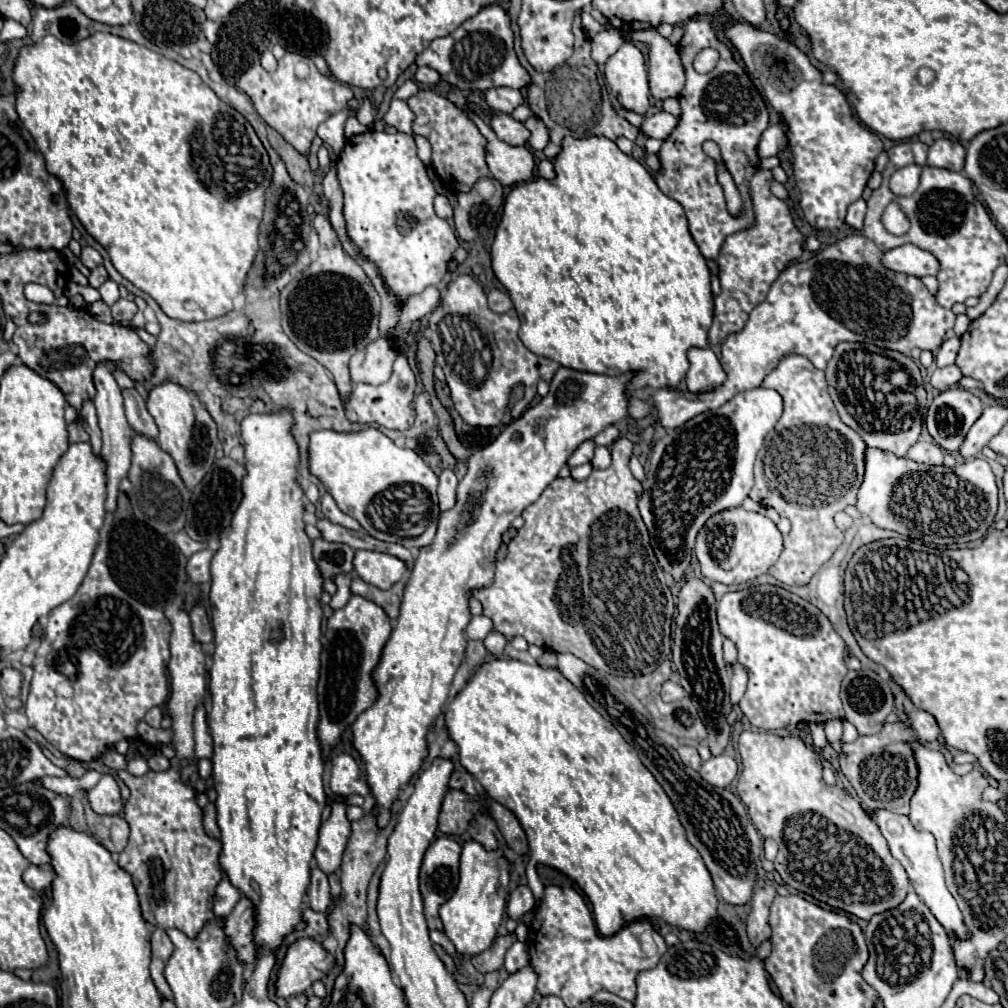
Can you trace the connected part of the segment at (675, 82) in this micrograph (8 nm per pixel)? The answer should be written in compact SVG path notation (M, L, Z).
M634 30L632 40L644 42L648 48L648 76L650 92L658 100L678 96L684 88L684 68L680 62L678 46L662 38L656 30Z

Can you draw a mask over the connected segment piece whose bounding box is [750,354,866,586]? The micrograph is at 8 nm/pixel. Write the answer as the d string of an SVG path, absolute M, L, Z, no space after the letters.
M790 354L790 356L782 358L780 364L778 364L778 366L776 366L776 368L774 368L774 370L762 380L760 386L772 388L772 390L776 390L776 392L782 396L782 400L784 400L784 414L782 414L782 418L778 420L776 428L764 438L764 446L762 446L762 450L758 452L756 466L754 466L756 484L754 484L754 488L750 490L750 498L758 502L758 478L760 478L760 480L764 478L764 494L760 492L760 496L762 496L762 504L764 504L764 506L774 506L776 512L778 512L780 516L788 518L790 524L792 524L788 536L784 538L784 550L782 550L778 562L776 562L768 572L770 572L776 580L780 580L782 584L786 584L786 586L804 586L804 584L808 584L810 578L818 572L818 568L820 568L822 564L826 564L826 562L832 558L832 554L834 554L834 552L838 550L838 546L842 544L844 534L842 534L842 530L836 528L836 524L834 524L834 514L840 512L840 510L844 510L848 504L856 504L856 492L858 492L858 488L860 488L860 484L862 484L862 478L864 478L864 450L866 450L866 444L864 444L864 440L862 440L862 438L860 438L850 426L846 426L846 424L840 420L840 416L836 414L836 408L834 408L834 404L832 404L832 400L830 400L830 394L828 394L828 390L826 390L824 372L822 372L822 370L816 370L808 358L804 358L804 356L800 356L800 354Z

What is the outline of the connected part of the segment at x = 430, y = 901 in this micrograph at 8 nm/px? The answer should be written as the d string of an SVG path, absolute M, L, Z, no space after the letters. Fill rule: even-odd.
M440 836L424 854L424 862L420 868L420 892L424 898L424 916L430 930L442 932L438 908L452 898L458 886L460 850L462 848L456 840Z

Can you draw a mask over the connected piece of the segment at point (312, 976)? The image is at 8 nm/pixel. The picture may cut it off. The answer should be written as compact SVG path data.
M298 938L286 950L276 976L276 996L288 998L310 990L334 966L334 958L314 938Z

